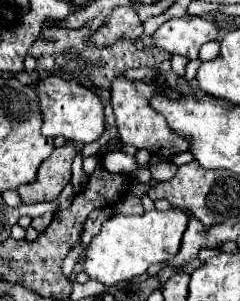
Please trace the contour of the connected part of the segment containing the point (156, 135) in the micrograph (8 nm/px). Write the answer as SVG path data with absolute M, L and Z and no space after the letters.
M114 79L110 85L110 103L114 109L114 117L116 117L116 127L118 127L118 135L126 145L136 145L138 149L148 149L152 157L146 165L146 169L150 169L154 163L158 161L166 161L164 157L172 157L176 153L188 151L188 141L178 137L176 133L172 133L172 129L168 129L164 117L160 117L160 113L156 113L150 103L148 97L152 93L152 85L148 85L146 81L128 81L128 79Z

